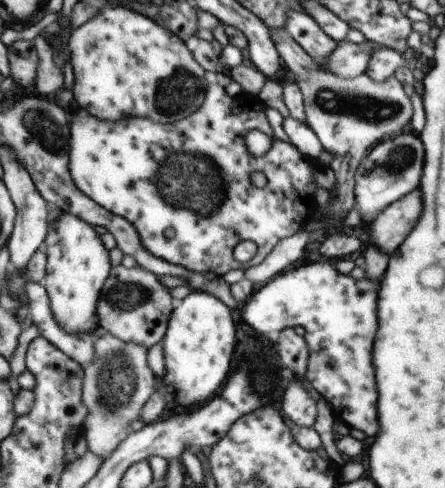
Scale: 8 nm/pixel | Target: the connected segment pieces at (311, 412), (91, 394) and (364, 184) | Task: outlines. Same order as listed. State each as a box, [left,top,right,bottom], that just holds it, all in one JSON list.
[[280,380,317,427],[83,332,154,460],[353,132,424,224]]

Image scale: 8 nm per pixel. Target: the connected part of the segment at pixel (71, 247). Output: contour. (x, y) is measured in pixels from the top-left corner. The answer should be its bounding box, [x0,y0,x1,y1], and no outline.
[42,213,113,334]

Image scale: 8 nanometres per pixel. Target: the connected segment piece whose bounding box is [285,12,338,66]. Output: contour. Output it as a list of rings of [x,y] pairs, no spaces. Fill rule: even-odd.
[[[306,12],[288,13],[285,29],[320,66],[338,48],[337,42],[330,38],[320,25]]]

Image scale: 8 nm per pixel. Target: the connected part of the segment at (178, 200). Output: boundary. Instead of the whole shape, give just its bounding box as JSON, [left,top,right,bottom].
[68,83,322,277]

